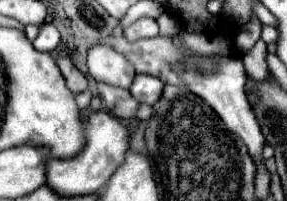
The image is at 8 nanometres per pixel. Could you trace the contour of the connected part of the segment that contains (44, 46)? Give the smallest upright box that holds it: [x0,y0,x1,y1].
[33,24,59,52]

